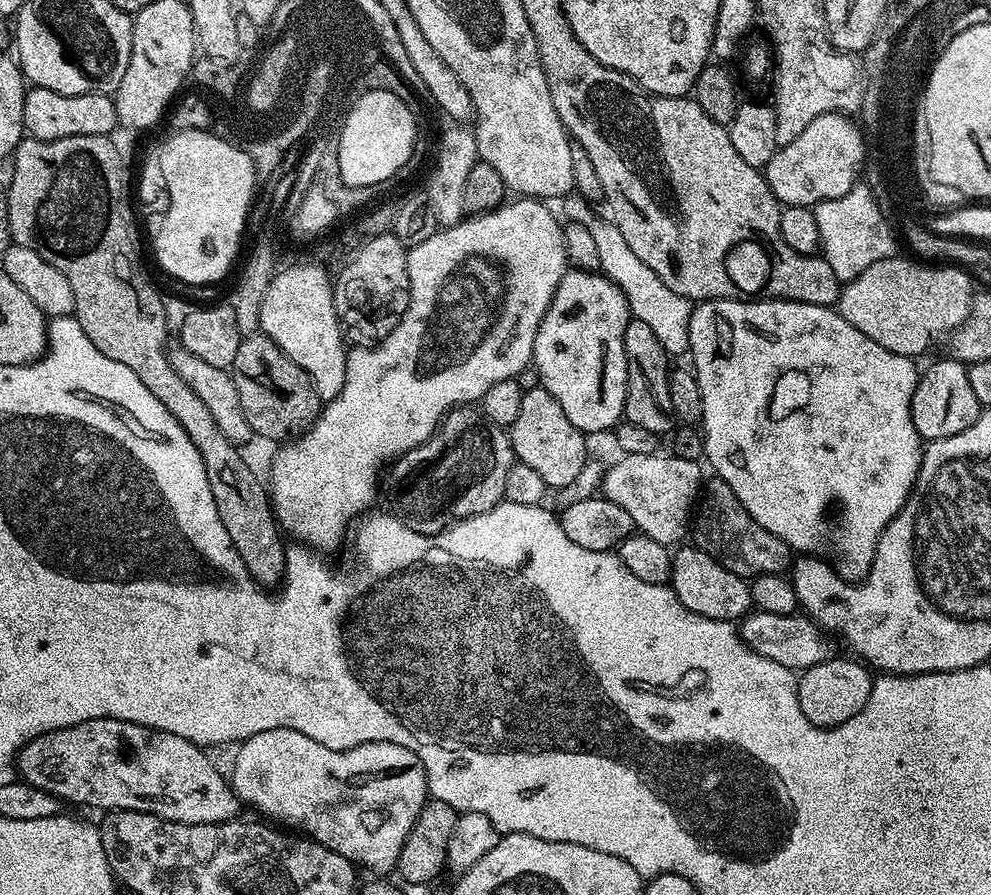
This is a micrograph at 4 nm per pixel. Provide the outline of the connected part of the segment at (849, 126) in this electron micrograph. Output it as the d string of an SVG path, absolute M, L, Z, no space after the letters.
M824 112L794 142L777 148L766 169L770 190L781 205L815 206L822 200L846 194L861 179L865 167L866 140L861 125L843 112Z

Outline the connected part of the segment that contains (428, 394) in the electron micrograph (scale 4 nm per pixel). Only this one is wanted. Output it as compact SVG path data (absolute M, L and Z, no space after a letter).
M516 198L516 201L505 202L500 205L499 208L492 209L491 212L485 212L483 214L473 215L471 218L465 218L460 223L450 226L449 228L440 228L437 230L432 237L426 239L426 242L421 242L417 245L408 248L408 277L410 278L410 298L408 299L408 311L402 314L402 318L398 322L398 326L394 326L394 330L388 336L384 337L383 340L373 343L371 346L360 346L364 348L351 349L348 352L348 361L346 362L346 382L342 386L342 390L339 394L334 397L333 400L327 401L321 407L320 415L312 421L310 427L303 434L297 435L291 442L285 443L281 450L280 456L276 456L272 460L272 488L270 484L270 503L274 509L274 515L278 521L279 527L283 529L285 533L288 532L293 536L293 541L299 542L301 545L307 546L313 550L321 550L320 548L336 548L340 544L340 539L344 536L344 531L348 528L348 523L355 518L359 512L367 513L368 507L372 504L372 499L376 496L376 479L380 476L380 467L384 463L387 465L389 462L395 461L397 456L404 455L412 448L417 448L422 442L429 440L431 436L436 432L436 427L440 425L440 421L448 415L449 412L454 408L461 406L471 405L473 402L479 402L484 397L486 390L490 390L490 386L494 386L494 382L502 382L503 380L510 380L516 377L522 369L529 367L532 364L532 351L534 350L534 338L536 337L536 331L538 326L542 322L542 318L546 314L546 310L552 305L552 295L554 290L558 286L558 282L564 276L566 269L569 267L570 261L568 258L568 250L564 245L564 234L562 231L562 224L559 220L556 221L556 216L547 208L545 201L540 198Z

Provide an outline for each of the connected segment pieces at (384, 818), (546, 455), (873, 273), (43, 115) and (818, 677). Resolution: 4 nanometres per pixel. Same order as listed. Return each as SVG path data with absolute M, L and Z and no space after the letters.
M275 728L262 730L239 745L240 753L232 764L230 783L245 805L253 804L268 816L277 816L288 824L305 828L318 844L342 854L361 869L373 868L376 874L395 869L404 840L410 834L418 814L430 799L428 779L419 758L406 746L374 742L335 752L298 730Z
M542 386L524 393L522 406L518 409L518 418L510 426L510 439L515 459L526 466L534 466L538 474L548 483L549 489L564 488L574 482L581 472L590 452L584 445L585 433L579 432L566 418L562 406Z
M900 259L874 262L874 266L858 274L858 278L847 281L840 290L838 311L842 318L846 318L846 322L850 322L850 326L854 326L854 330L862 330L866 338L874 338L878 346L886 346L886 350L899 356L917 358L916 356L922 355L931 346L935 336L940 336L943 332L951 334L964 323L974 303L974 280L960 266L933 266L928 262L917 262L915 259Z
M35 86L24 94L24 126L29 137L37 140L57 140L71 136L108 136L118 128L116 101L103 92L90 94L58 94Z
M851 659L823 660L799 673L796 681L798 702L802 706L802 714L806 714L806 718L814 726L836 728L842 722L854 718L854 714L858 714L858 710L866 706L872 693L874 676L859 659Z

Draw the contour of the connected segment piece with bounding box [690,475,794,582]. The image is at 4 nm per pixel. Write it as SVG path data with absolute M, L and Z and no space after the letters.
M713 475L711 479L709 484L707 481L703 485L690 528L691 535L696 535L695 547L710 554L710 558L714 558L726 570L743 576L749 582L762 574L787 573L794 559L793 549L782 542L782 538L770 534L770 530L758 526L758 522L750 518L750 510L738 502L738 494L726 486L723 478Z

